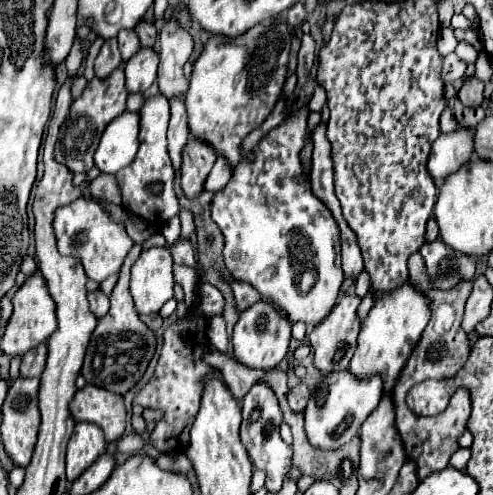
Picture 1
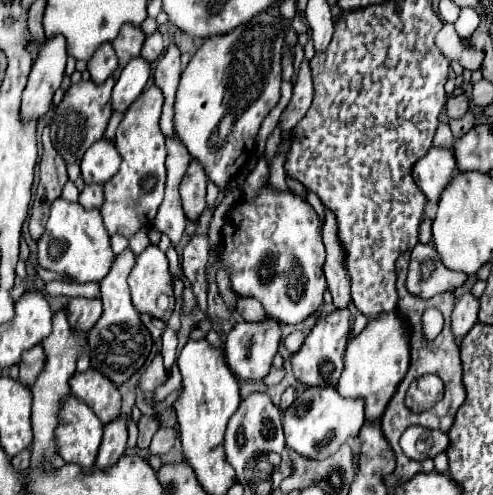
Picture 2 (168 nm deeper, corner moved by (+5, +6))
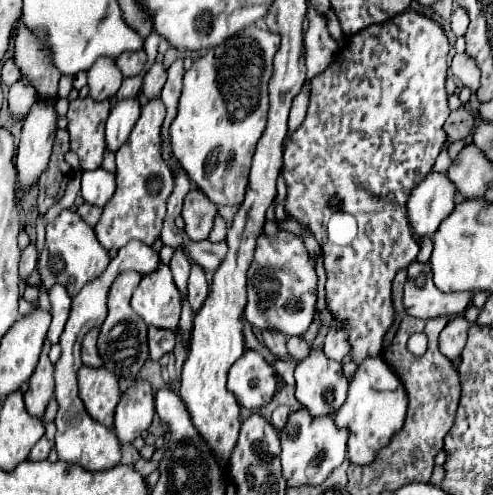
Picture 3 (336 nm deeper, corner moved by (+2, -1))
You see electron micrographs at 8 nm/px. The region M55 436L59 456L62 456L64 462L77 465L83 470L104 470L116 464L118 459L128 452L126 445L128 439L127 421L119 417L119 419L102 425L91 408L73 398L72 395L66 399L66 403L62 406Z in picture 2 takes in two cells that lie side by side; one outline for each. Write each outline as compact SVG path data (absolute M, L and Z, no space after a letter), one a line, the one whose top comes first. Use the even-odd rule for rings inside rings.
M70 395L62 406L56 429L58 454L64 462L93 469L103 436L103 425L87 404Z
M122 417L103 425L103 436L93 469L104 470L116 464L118 459L128 452L127 439L127 421Z

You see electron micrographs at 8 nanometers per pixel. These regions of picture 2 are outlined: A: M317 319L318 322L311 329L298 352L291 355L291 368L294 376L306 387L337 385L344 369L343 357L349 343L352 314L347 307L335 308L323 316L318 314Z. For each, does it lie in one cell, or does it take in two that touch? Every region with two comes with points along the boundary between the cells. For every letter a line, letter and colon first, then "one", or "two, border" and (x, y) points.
A: one

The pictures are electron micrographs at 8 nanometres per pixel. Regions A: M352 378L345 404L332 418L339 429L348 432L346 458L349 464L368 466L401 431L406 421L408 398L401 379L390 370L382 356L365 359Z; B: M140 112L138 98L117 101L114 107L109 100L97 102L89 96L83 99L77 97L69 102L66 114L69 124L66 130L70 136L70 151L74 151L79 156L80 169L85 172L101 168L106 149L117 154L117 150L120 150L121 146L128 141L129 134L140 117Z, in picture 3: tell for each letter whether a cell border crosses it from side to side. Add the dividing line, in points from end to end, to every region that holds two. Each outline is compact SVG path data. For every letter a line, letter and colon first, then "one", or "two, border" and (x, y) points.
A: one
B: two, border (112, 107), (106, 118), (104, 128), (104, 145), (106, 148)

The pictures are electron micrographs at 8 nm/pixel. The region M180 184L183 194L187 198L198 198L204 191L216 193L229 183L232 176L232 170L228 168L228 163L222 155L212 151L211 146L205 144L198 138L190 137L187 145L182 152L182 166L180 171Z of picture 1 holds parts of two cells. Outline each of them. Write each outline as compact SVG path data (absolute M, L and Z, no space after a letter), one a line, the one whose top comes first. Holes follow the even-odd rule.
M190 137L182 152L180 184L187 198L198 198L204 192L205 181L209 177L218 154L211 146L198 138Z
M218 155L216 162L209 174L209 177L205 181L204 191L209 193L216 193L229 183L231 179L232 170L228 168L228 163L222 155Z

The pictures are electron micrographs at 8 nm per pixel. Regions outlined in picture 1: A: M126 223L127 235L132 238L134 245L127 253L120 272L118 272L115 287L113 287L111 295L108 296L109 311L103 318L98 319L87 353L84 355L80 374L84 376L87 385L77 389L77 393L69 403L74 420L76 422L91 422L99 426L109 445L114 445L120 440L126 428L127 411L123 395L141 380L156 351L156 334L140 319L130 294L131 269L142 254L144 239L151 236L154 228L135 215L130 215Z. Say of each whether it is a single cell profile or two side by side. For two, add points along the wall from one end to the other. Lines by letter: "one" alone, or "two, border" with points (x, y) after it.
A: two, border (87, 383), (105, 389), (122, 395)

